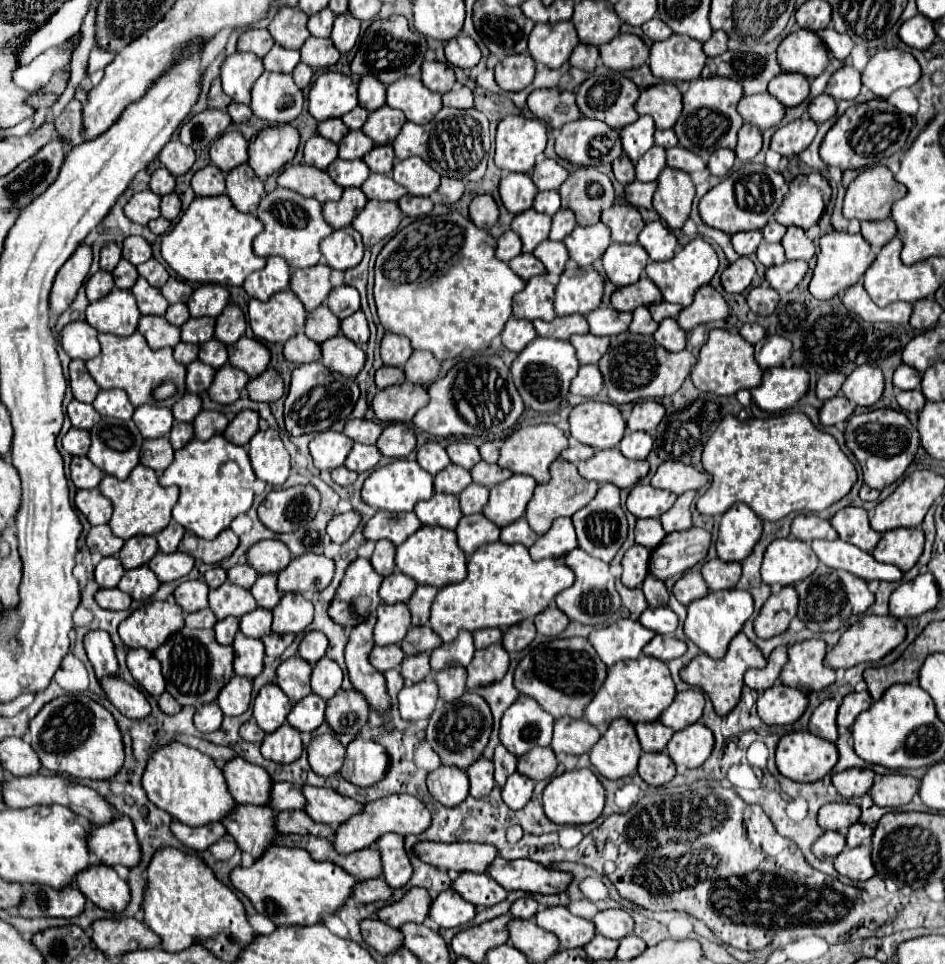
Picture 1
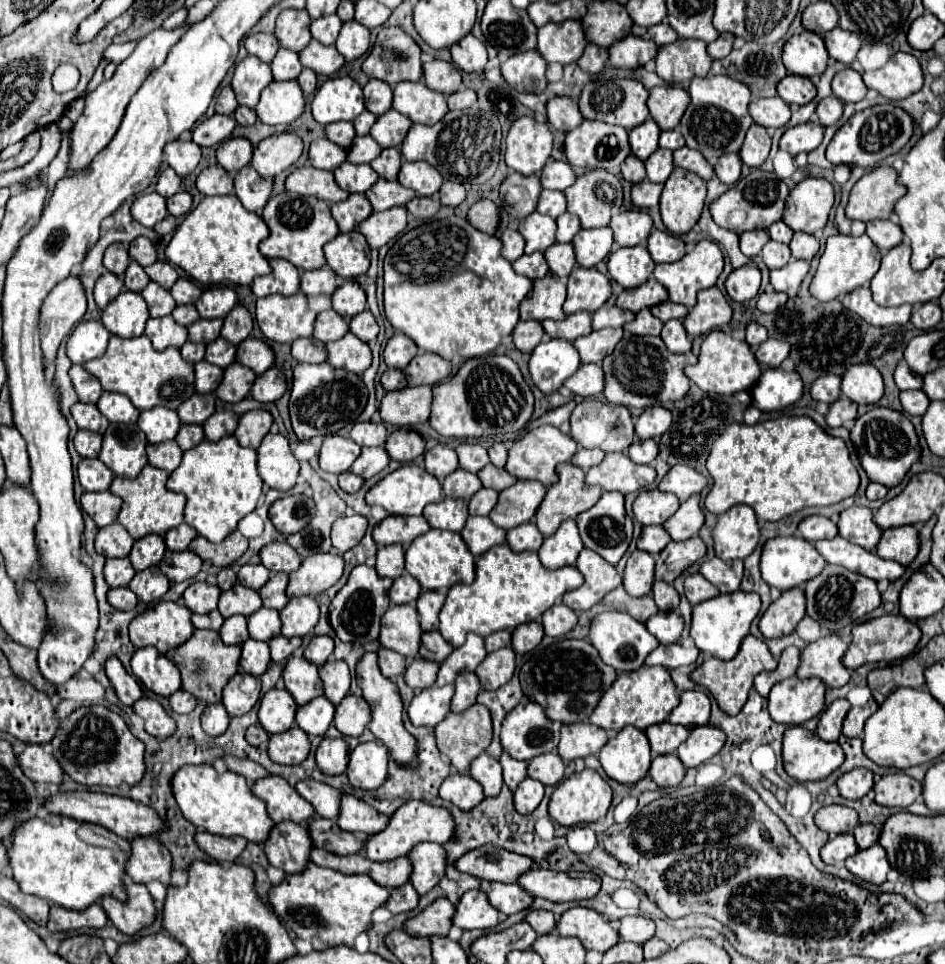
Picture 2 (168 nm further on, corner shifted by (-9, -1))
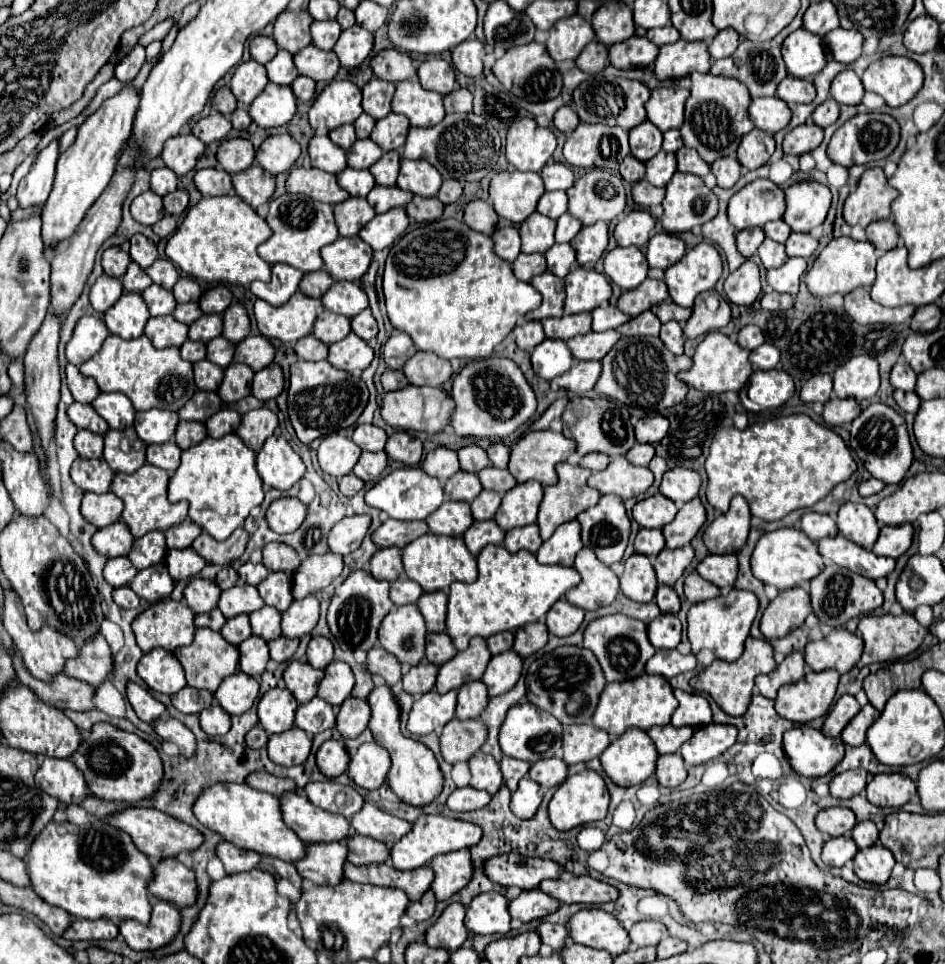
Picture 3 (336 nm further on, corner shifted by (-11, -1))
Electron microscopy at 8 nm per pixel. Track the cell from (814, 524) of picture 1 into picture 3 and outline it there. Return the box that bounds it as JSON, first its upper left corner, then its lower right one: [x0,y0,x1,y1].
[800,511,838,541]

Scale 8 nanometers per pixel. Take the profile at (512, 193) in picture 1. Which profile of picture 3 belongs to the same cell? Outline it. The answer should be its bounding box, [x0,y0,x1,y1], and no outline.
[490,169,544,223]

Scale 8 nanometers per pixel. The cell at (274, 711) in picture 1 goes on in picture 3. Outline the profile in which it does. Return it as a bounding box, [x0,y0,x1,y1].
[258,689,298,735]

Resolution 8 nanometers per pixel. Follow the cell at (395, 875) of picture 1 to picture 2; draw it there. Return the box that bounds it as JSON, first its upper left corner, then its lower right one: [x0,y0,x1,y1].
[408,843,448,895]

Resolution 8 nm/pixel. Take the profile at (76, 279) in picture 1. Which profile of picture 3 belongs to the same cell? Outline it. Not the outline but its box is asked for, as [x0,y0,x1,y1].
[24,313,64,447]

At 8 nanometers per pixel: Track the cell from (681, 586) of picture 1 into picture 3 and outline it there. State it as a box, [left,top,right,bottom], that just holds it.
[684,571,720,603]

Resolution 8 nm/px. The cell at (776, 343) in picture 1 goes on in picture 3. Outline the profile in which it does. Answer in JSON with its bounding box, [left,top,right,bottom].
[750,343,780,369]

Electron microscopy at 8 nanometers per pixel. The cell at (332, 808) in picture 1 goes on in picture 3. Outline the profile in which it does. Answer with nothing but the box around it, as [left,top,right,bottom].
[350,803,412,845]

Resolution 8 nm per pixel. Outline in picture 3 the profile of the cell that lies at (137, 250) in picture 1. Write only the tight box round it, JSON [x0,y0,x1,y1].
[130,235,158,269]

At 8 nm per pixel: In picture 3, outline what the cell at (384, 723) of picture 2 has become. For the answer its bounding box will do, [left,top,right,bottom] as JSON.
[368,685,444,805]

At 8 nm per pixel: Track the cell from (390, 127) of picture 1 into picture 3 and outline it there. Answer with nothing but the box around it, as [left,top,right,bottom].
[370,113,410,151]

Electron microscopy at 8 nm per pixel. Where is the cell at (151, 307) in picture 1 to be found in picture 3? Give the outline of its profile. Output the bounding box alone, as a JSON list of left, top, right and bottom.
[142,285,176,317]

